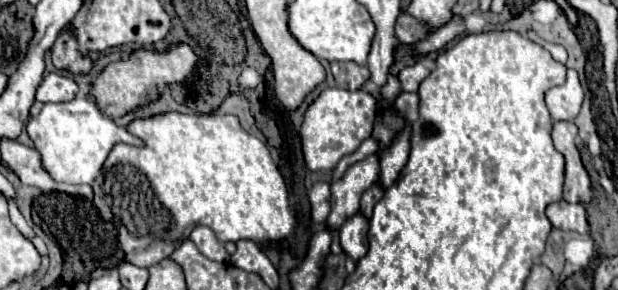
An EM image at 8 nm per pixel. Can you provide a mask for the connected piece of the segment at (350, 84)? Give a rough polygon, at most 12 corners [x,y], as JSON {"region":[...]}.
{"region":[[332,62],[336,86],[358,90],[370,70],[356,62]]}

